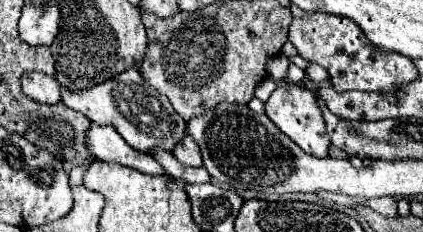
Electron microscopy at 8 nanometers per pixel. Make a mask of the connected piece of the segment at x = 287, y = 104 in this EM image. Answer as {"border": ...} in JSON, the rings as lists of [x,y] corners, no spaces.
{"border":[[[279,85],[271,97],[265,103],[265,115],[287,135],[291,137],[303,151],[315,155],[315,157],[329,157],[331,153],[331,139],[327,133],[327,125],[323,119],[323,113],[319,109],[317,95],[301,89],[297,85]]]}

